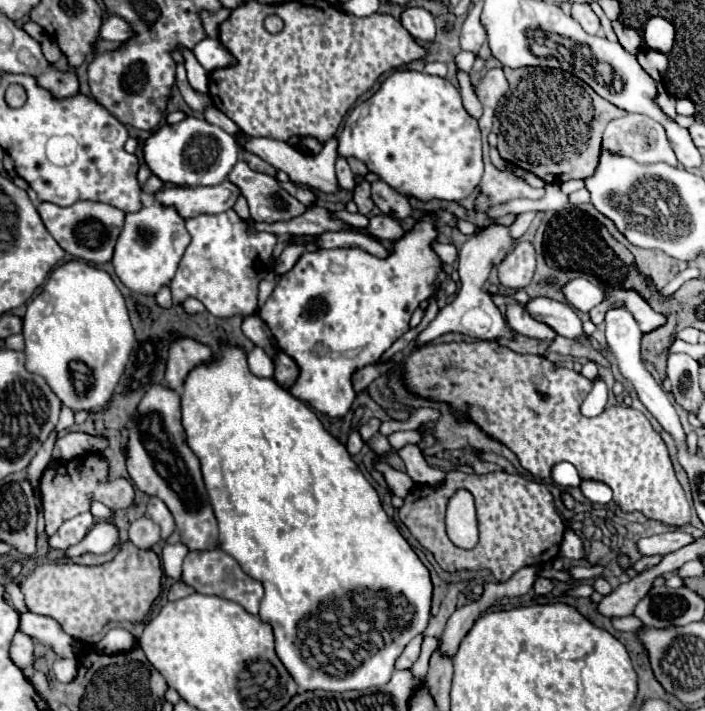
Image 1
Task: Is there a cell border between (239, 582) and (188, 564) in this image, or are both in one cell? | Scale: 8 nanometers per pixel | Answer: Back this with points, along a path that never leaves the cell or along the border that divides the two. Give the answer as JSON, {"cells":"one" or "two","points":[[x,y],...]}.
{"cells":"one","points":[[212,578]]}

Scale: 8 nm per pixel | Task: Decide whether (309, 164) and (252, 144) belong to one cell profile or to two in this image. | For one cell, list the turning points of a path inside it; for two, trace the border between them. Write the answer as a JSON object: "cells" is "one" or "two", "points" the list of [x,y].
{"cells":"one","points":[[281,157]]}

